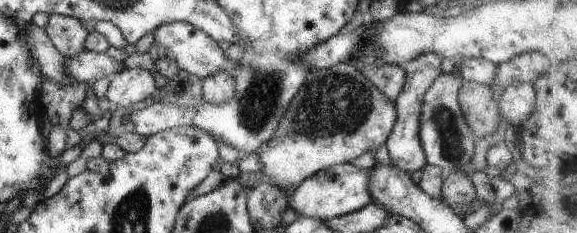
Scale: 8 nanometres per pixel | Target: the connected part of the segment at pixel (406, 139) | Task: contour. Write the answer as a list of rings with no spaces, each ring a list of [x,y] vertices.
[[[421,53],[416,59],[407,61],[404,65],[406,79],[404,87],[395,101],[396,123],[389,132],[386,145],[388,147],[390,162],[396,165],[400,171],[411,174],[422,169],[427,162],[424,149],[420,141],[420,113],[422,113],[422,102],[426,90],[434,83],[434,79],[440,75],[442,69],[442,58],[436,53]]]

